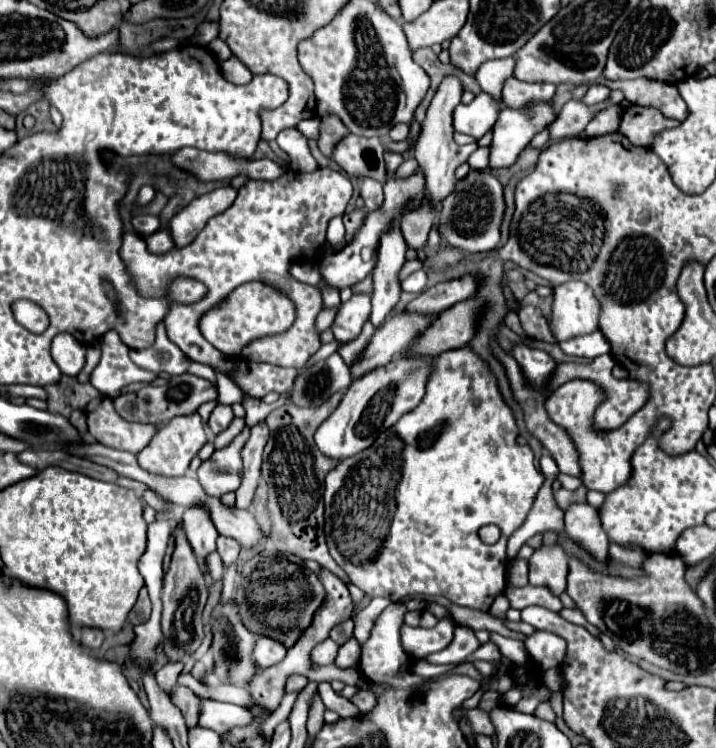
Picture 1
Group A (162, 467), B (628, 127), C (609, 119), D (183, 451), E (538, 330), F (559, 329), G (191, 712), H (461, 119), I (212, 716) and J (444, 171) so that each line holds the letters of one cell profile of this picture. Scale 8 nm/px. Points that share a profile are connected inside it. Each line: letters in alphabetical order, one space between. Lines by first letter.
A D
B
C
E
F
G
H
I
J

